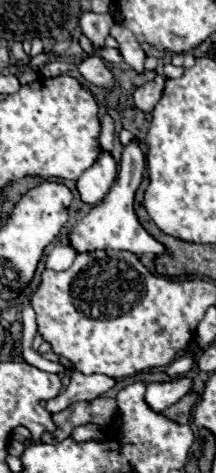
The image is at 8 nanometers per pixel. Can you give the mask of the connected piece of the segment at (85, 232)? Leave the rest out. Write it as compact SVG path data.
M132 139L124 151L122 151L122 159L120 159L120 171L118 177L108 193L108 197L104 197L100 201L100 205L94 205L90 209L90 213L80 219L70 231L68 231L68 243L72 245L72 249L76 253L84 253L84 251L98 251L98 249L122 249L122 251L132 251L136 255L140 253L150 253L150 255L160 255L164 253L164 247L140 225L136 213L134 213L134 191L138 189L142 175L144 175L144 167L146 167L146 157L142 153L140 141Z

